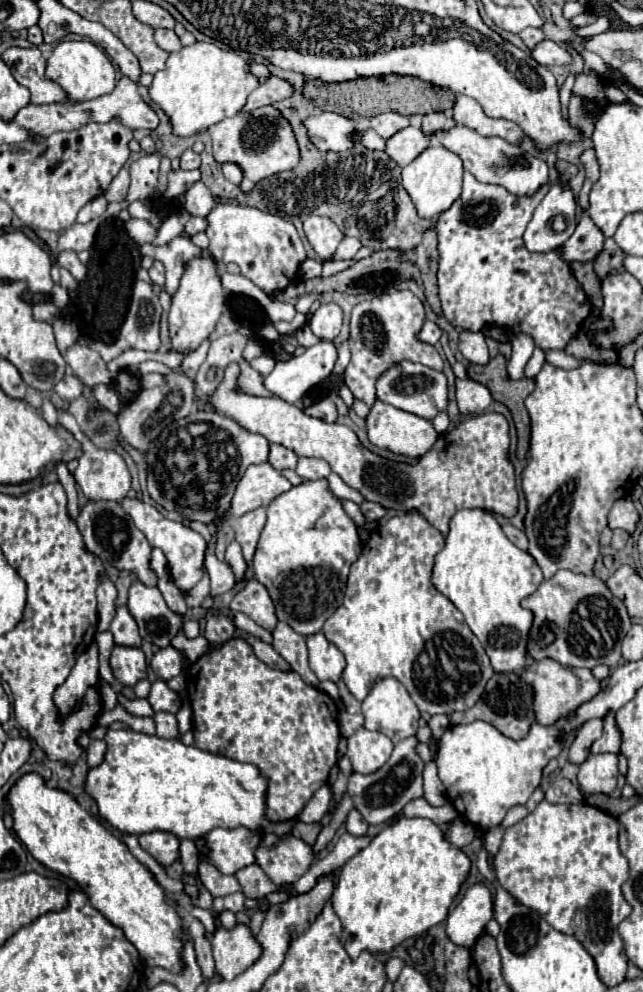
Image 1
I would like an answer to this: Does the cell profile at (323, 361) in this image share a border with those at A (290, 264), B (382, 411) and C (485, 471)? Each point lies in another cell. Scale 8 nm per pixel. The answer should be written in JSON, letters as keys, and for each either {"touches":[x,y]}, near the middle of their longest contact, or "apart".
{"A":"apart","B":"apart","C":{"touches":[284,400]}}

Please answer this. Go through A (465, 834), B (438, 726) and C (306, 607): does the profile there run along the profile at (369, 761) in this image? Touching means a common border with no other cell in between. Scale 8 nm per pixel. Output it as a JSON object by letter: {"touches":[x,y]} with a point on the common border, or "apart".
{"A":"apart","B":"apart","C":"apart"}

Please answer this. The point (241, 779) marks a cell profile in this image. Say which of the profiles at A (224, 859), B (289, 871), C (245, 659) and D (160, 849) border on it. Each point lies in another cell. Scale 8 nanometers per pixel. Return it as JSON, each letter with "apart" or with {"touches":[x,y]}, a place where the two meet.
{"A":{"touches":[232,827]},"B":{"touches":[273,831]},"C":{"touches":[259,772]},"D":{"touches":[162,830]}}

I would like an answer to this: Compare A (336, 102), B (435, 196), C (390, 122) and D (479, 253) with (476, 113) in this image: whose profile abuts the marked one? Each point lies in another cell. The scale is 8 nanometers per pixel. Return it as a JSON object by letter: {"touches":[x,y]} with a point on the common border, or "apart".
{"A":{"touches":[454,102]},"B":"apart","C":"apart","D":"apart"}

